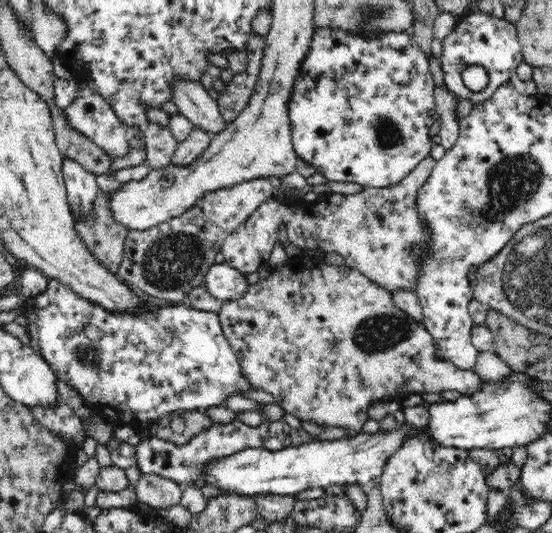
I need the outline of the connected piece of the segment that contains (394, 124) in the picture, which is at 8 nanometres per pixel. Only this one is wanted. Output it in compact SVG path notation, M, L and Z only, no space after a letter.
M328 26L315 28L306 57L299 66L299 72L295 77L294 89L288 100L288 115L292 128L291 137L294 152L298 158L313 166L321 176L330 182L352 182L363 188L388 188L394 184L400 184L409 172L417 167L425 158L428 158L432 148L430 129L437 122L438 108L436 105L435 84L432 72L429 70L429 54L418 47L416 40L410 31L406 32L378 32L378 34L360 34L359 32L345 32L344 30L332 29Z

